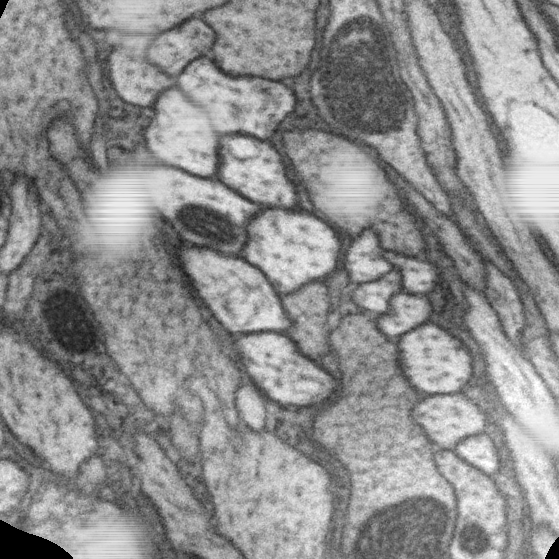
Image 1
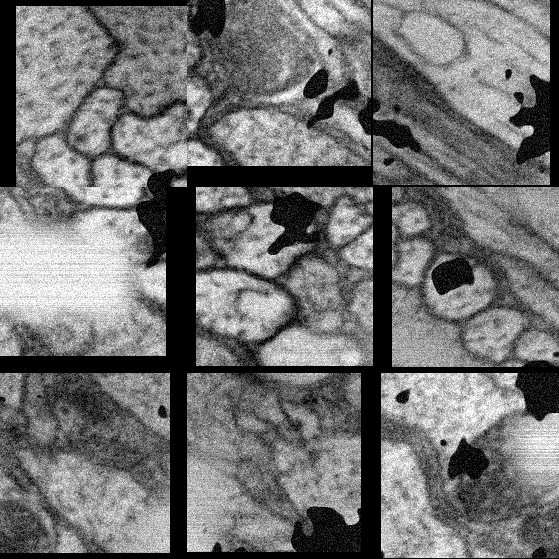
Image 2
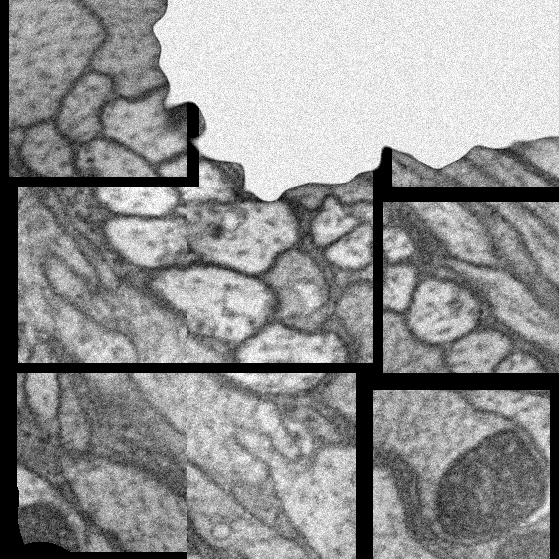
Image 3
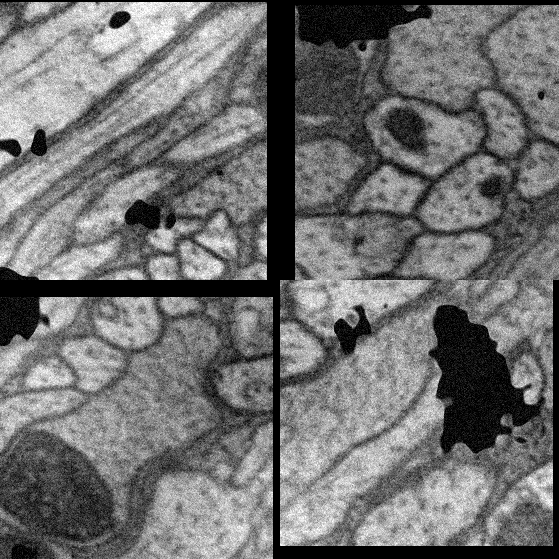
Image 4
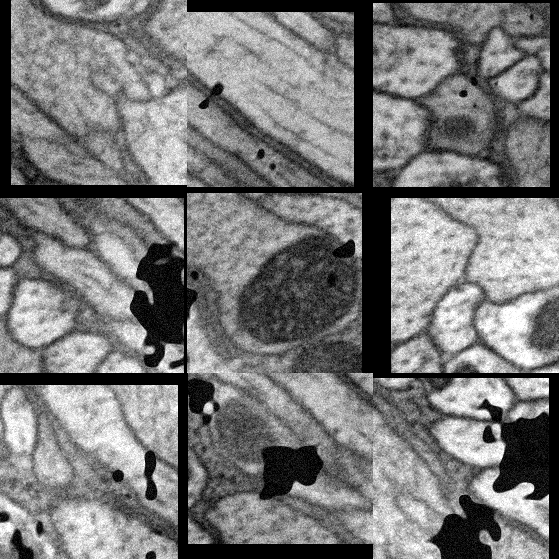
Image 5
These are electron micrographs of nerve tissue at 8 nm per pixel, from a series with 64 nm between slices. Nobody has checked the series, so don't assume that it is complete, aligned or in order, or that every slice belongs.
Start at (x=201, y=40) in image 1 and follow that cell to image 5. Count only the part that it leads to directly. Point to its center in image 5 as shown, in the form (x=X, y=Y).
(x=453, y=331)

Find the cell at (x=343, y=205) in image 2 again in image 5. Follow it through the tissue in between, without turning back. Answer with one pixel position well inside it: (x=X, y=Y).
(x=500, y=53)

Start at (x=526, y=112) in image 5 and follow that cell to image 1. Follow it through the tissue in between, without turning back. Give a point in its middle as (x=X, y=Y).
(x=407, y=312)

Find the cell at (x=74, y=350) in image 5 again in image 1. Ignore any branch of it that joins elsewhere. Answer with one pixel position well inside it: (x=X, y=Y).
(x=447, y=421)

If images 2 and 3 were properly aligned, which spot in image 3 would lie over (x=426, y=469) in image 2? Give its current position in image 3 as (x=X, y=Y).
(x=409, y=488)

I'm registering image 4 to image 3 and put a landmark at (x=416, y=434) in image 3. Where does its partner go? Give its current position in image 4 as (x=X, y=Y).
(x=126, y=434)

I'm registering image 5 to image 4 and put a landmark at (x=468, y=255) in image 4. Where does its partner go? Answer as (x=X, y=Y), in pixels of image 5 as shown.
(x=468, y=442)

